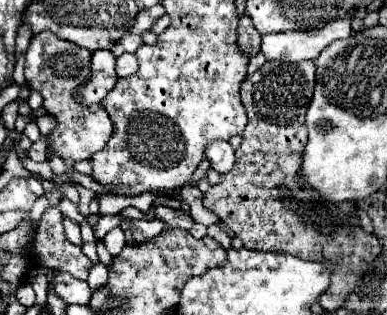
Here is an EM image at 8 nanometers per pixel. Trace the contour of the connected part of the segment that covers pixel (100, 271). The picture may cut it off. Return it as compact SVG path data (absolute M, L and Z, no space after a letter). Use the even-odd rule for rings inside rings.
M98 263L96 267L92 267L90 277L88 277L86 283L90 285L92 293L98 291L98 289L102 289L102 287L106 287L106 283L108 283L108 269L106 269L102 263Z

